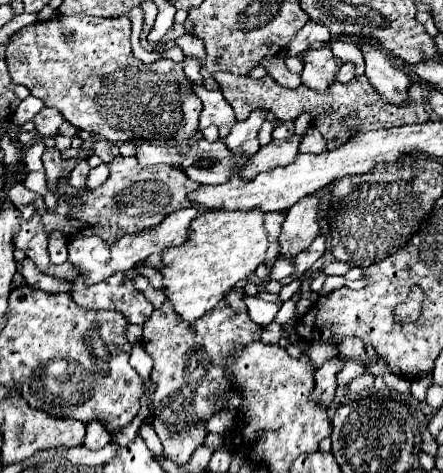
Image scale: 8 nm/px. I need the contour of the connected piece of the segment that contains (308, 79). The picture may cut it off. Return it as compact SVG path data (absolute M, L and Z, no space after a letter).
M327 41L319 49L309 49L303 53L303 85L315 91L329 91L329 85L335 81L335 73L343 65L339 57L331 53L331 41Z

